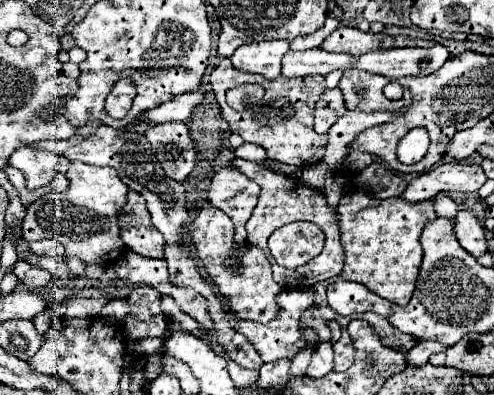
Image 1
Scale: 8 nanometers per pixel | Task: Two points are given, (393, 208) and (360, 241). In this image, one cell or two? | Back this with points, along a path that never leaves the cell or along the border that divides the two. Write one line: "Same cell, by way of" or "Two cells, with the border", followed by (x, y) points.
Same cell, by way of (380, 216)

